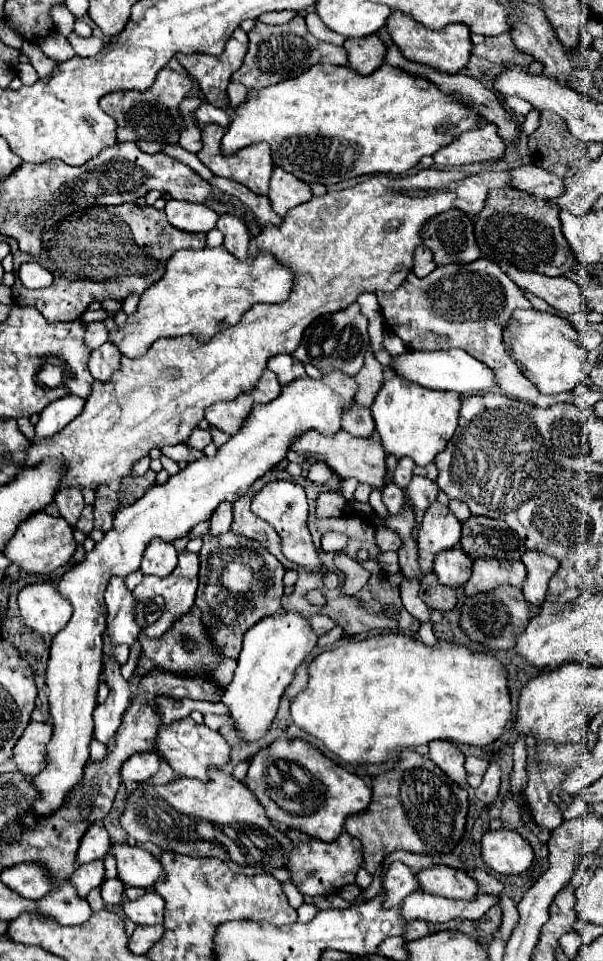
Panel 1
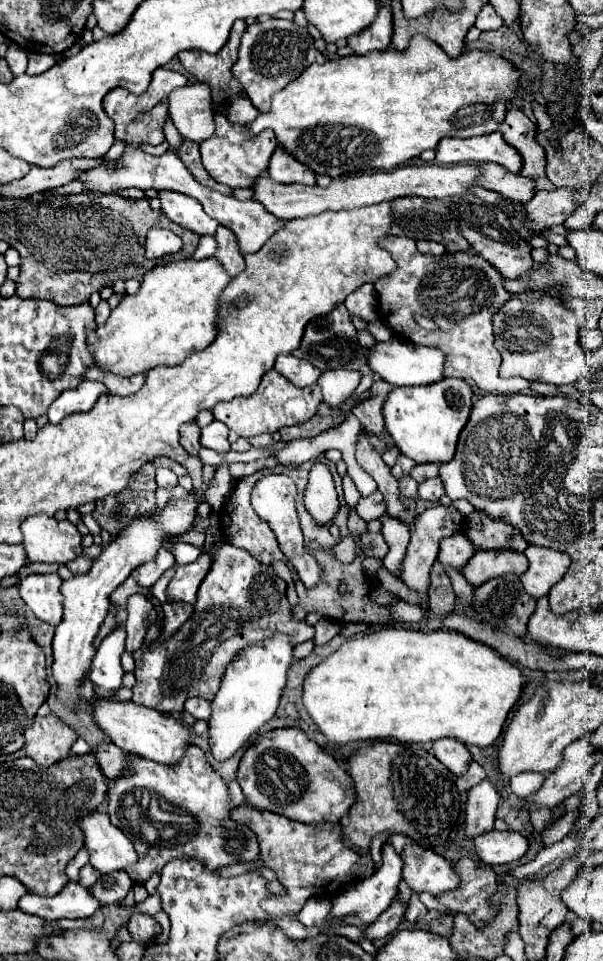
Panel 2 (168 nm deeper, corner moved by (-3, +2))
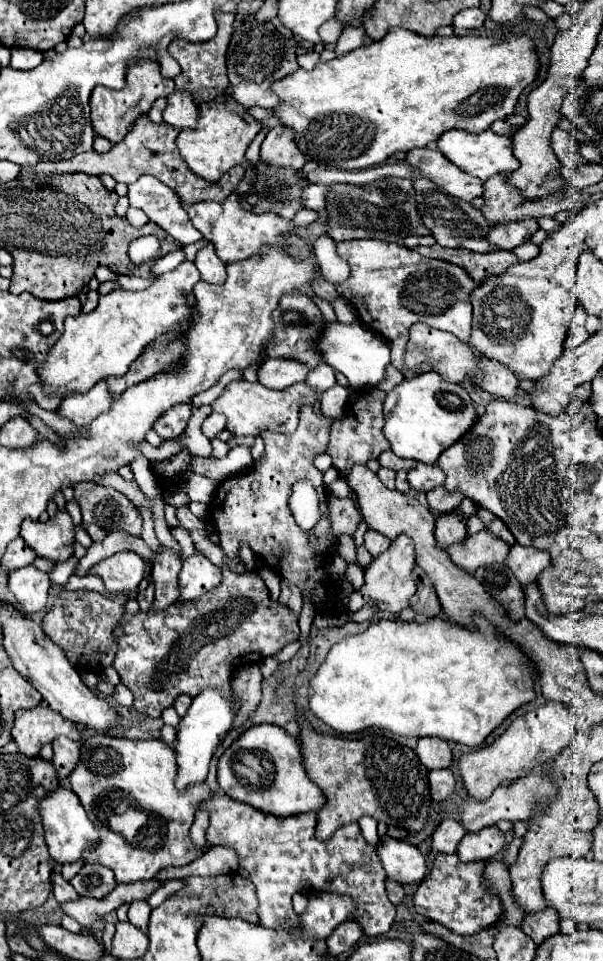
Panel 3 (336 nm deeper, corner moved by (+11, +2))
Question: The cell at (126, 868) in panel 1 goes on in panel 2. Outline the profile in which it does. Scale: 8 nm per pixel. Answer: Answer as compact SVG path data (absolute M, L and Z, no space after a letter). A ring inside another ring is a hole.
M92 812L80 822L80 828L86 836L84 846L90 850L90 864L102 874L126 870L138 862L134 844L110 822L108 814Z

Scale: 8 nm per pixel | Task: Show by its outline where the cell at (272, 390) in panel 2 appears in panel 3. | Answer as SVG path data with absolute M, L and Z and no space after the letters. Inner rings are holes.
M238 380L230 382L224 390L224 394L212 404L214 412L222 412L228 418L228 430L234 432L236 436L250 436L256 438L260 432L270 430L270 432L282 432L290 434L298 426L298 414L302 406L314 406L318 402L318 392L310 388L306 382L294 384L286 390L270 390L262 386L260 382L248 382L248 380Z

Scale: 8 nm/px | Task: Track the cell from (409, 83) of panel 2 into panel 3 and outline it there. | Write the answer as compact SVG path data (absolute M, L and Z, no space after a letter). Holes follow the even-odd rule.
M392 28L378 42L360 46L330 62L318 62L312 70L298 68L294 74L274 82L274 92L282 98L274 114L282 124L294 128L302 152L310 154L310 160L316 160L322 168L362 170L382 164L394 152L426 148L446 130L464 128L468 132L482 132L492 122L506 120L514 112L522 90L536 80L538 68L536 46L526 34L508 32L504 38L474 34L426 38L406 28Z

